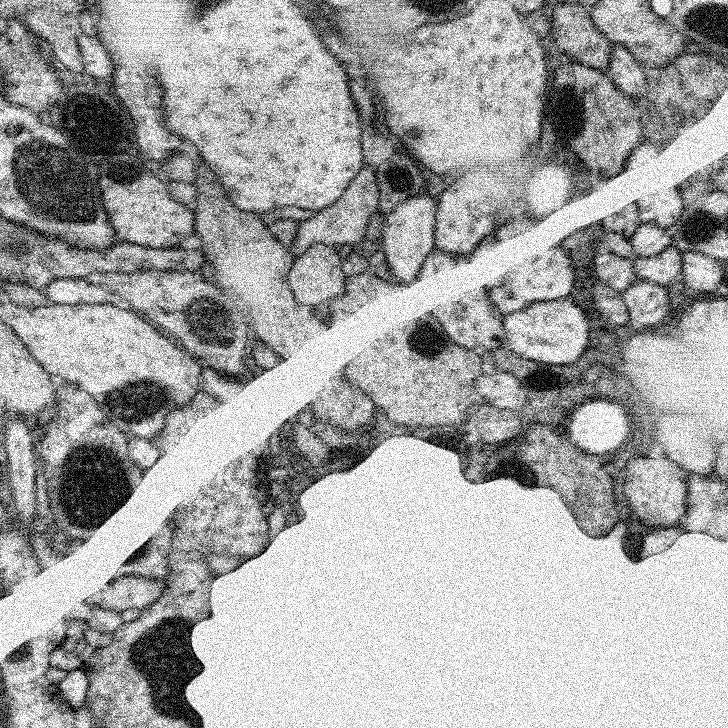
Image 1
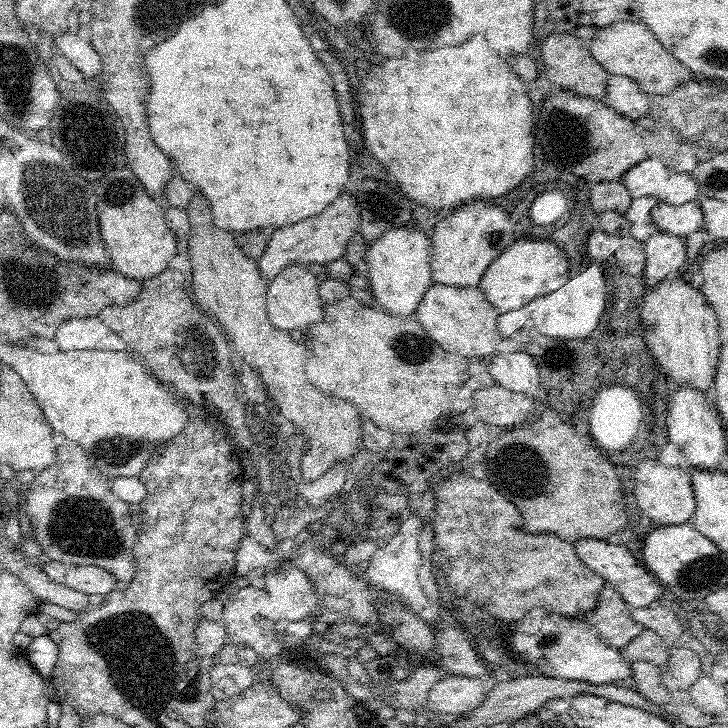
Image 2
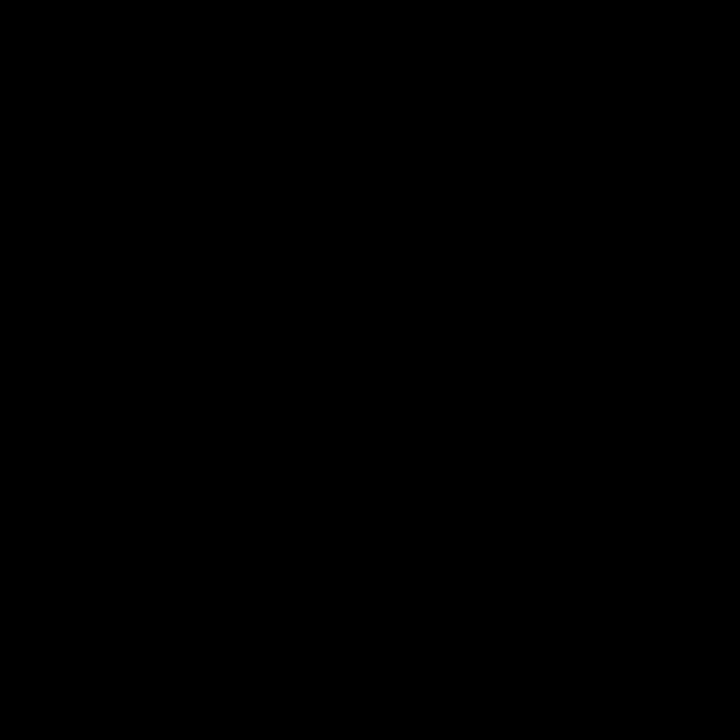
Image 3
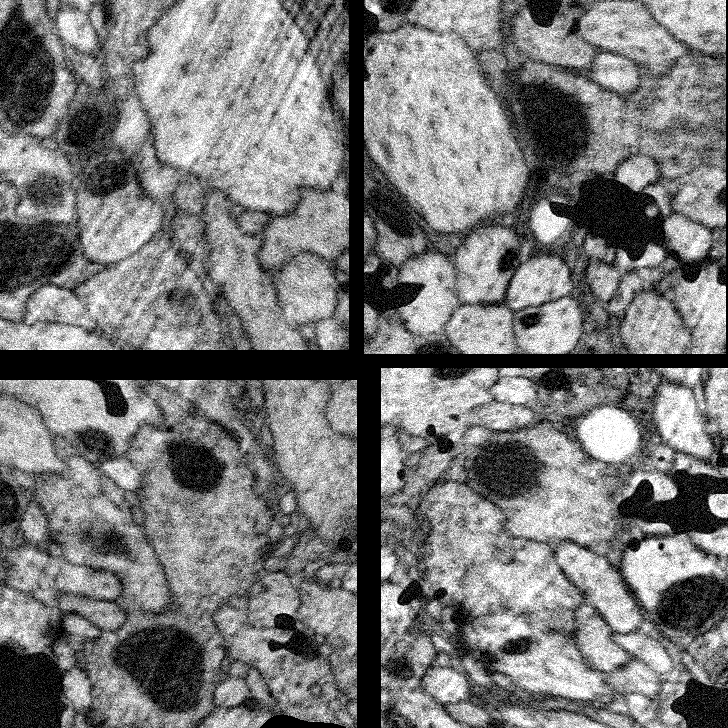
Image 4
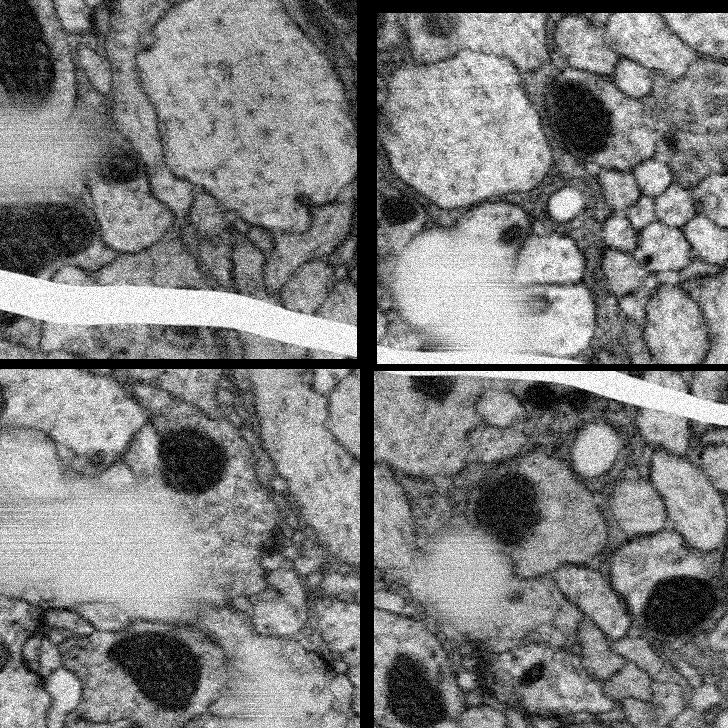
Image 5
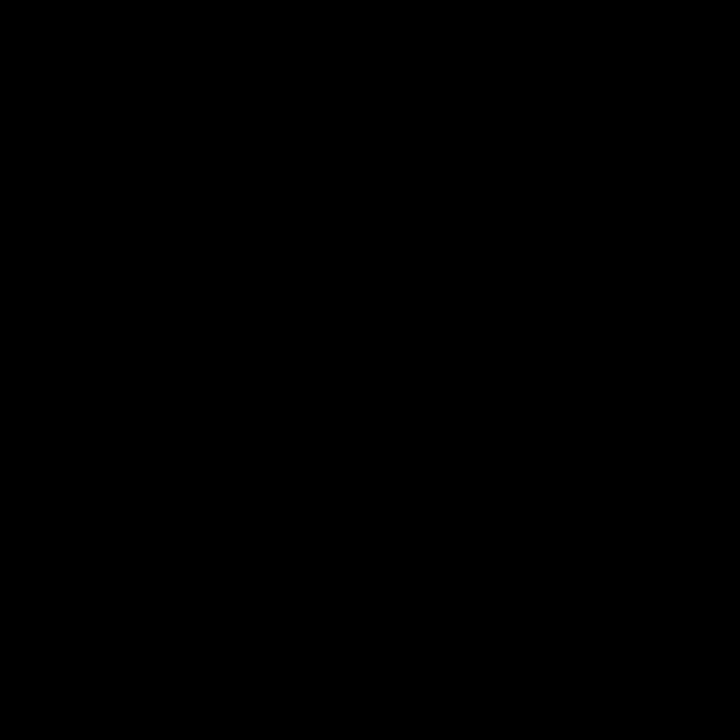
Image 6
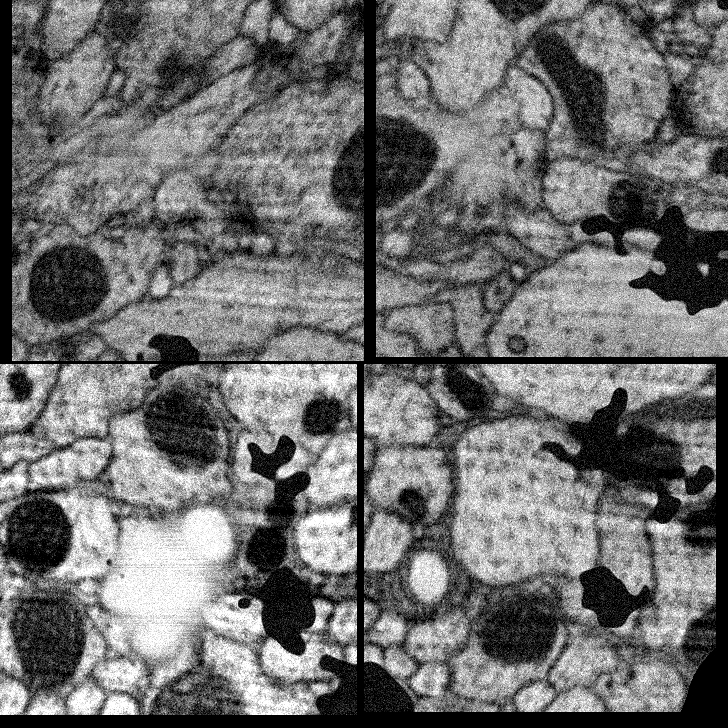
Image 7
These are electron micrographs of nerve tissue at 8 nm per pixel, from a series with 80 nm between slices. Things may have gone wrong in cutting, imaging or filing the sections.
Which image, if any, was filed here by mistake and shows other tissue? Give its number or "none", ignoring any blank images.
none

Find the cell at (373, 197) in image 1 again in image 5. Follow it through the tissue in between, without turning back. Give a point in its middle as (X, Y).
(331, 225)

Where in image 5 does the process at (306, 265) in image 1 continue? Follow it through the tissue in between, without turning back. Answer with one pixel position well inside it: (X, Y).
(308, 289)

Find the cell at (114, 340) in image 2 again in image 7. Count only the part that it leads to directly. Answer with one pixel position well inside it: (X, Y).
(524, 99)

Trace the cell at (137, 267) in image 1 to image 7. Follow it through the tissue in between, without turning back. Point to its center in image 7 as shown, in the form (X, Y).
(608, 81)

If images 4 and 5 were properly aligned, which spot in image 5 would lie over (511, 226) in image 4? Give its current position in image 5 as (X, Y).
(524, 196)

